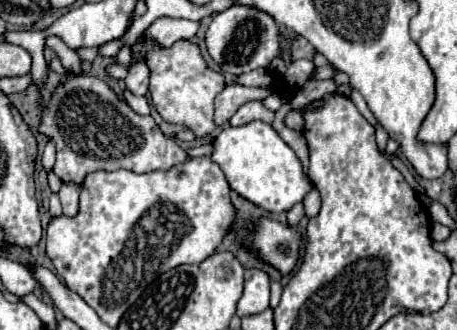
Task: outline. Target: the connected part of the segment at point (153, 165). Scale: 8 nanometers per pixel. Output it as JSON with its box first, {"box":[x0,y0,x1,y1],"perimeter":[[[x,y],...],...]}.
{"box":[40,75,188,183],"perimeter":[[[88,75],[72,77],[56,89],[48,109],[42,111],[40,131],[56,141],[54,173],[62,181],[82,183],[84,175],[96,169],[116,171],[124,167],[136,173],[148,173],[156,169],[170,169],[188,159],[184,149],[162,131],[158,151],[158,127],[154,119],[150,115],[142,117],[134,113],[104,81]]]}

